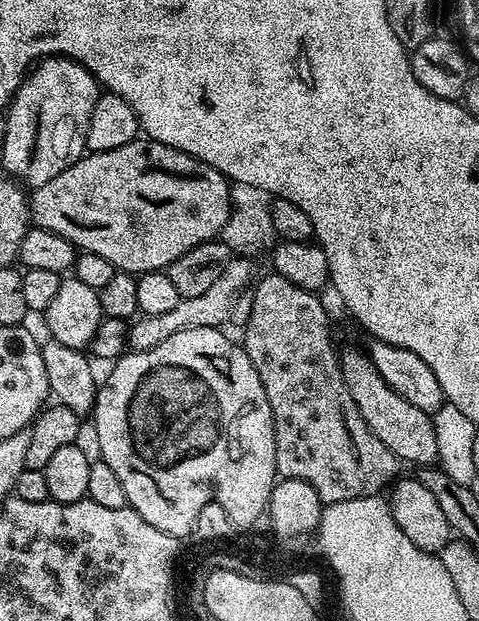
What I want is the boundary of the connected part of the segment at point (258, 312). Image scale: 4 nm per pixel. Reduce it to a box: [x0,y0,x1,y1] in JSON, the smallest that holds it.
[244,274,400,505]

